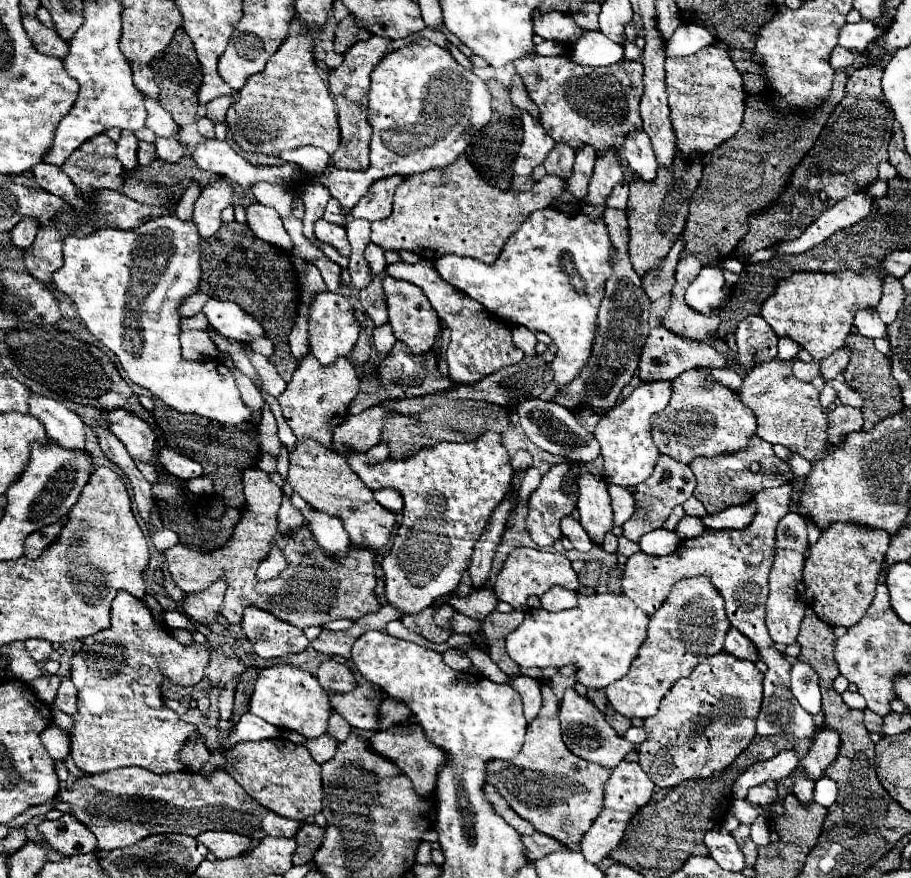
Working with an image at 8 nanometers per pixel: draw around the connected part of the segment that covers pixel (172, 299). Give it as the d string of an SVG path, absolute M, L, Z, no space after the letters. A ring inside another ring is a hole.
M175 216L157 218L137 230L99 228L89 238L67 238L63 242L65 264L53 274L57 290L65 292L75 304L87 330L107 346L121 362L133 384L149 390L161 398L167 406L183 414L199 414L217 422L241 424L247 422L249 408L243 404L233 376L219 360L213 362L185 362L179 346L179 314L177 308L183 298L191 296L199 288L199 242L195 222L183 222Z

